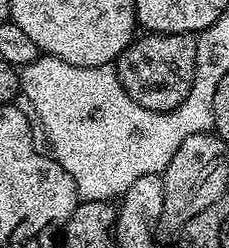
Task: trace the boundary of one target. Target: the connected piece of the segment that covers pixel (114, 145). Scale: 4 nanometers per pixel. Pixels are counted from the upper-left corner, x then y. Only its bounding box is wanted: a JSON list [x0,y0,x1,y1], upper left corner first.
[20,54,212,201]

